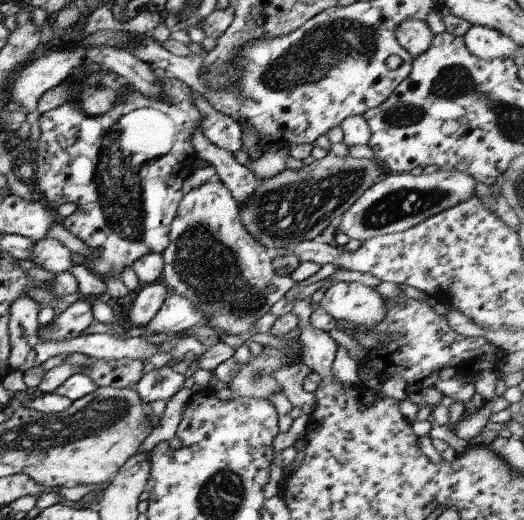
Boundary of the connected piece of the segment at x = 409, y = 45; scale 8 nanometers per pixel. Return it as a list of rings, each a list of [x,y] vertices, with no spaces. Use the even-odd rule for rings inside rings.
[[[406,19],[396,27],[395,37],[397,38],[398,44],[411,57],[415,57],[426,52],[435,34],[430,32],[425,21]]]

